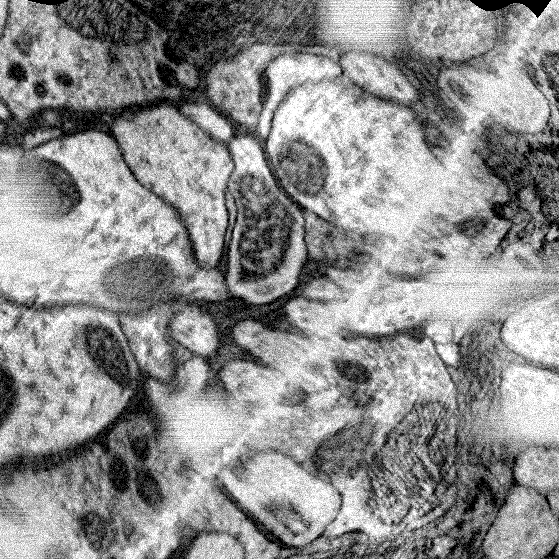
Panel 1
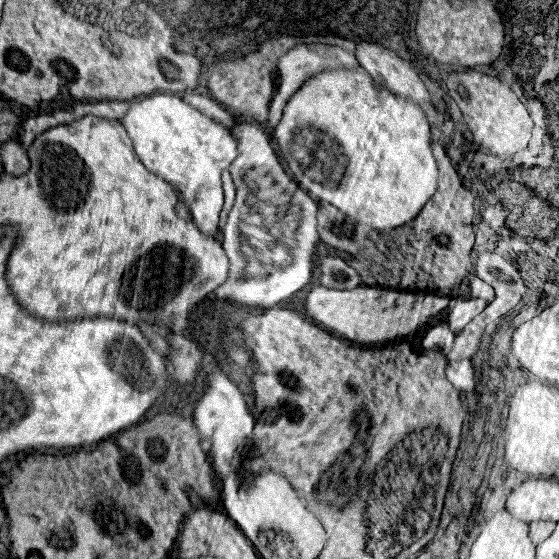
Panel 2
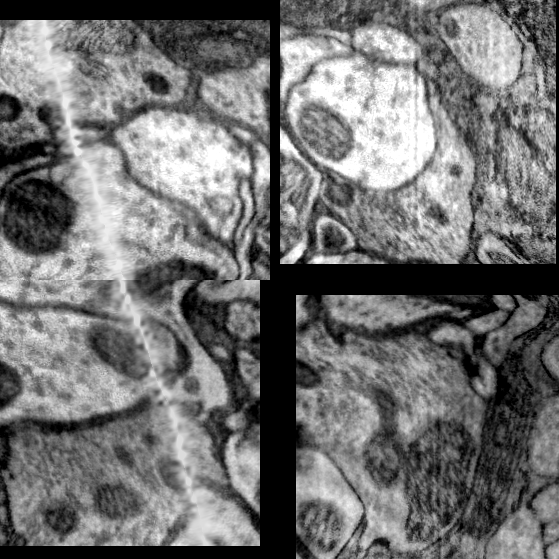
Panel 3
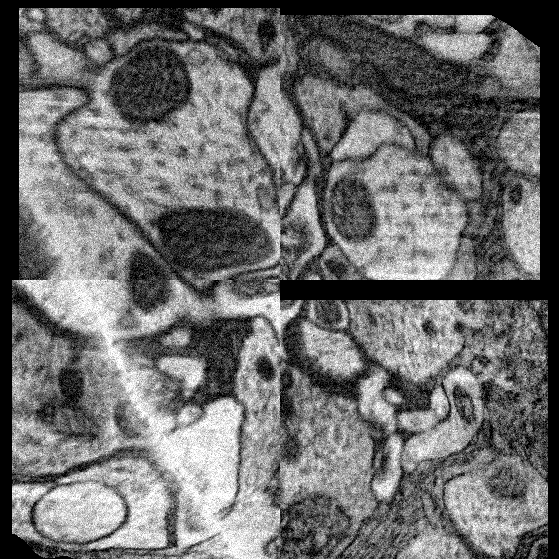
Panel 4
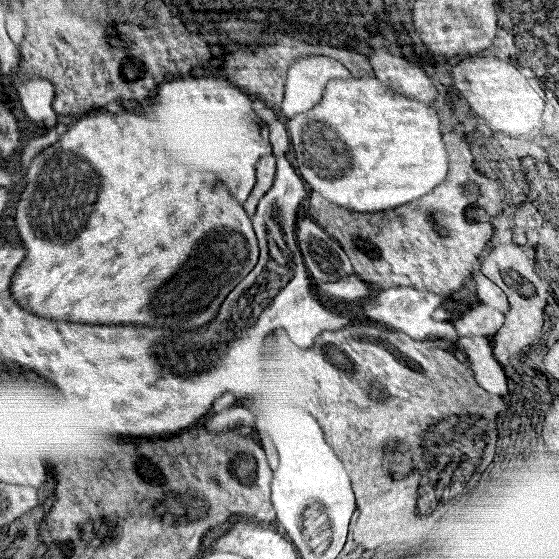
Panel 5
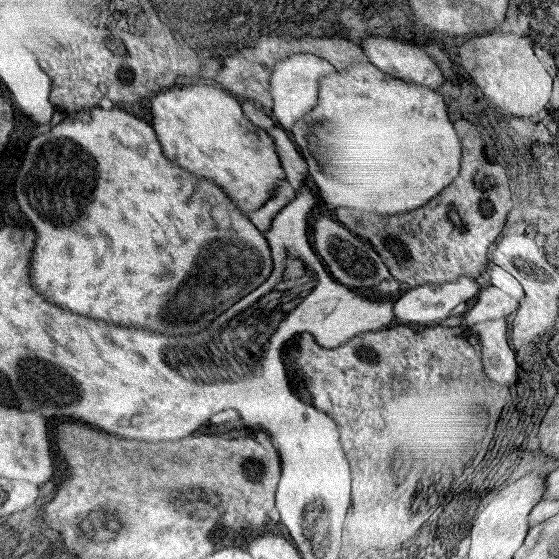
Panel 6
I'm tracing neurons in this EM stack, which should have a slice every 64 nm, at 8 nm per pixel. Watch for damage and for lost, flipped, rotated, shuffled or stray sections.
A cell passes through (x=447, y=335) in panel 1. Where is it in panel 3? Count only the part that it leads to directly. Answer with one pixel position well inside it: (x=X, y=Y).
(x=446, y=333)

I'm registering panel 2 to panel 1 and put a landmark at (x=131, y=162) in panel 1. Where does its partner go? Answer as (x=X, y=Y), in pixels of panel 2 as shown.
(x=133, y=149)

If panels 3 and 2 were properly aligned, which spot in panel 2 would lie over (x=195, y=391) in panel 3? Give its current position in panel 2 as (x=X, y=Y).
(x=219, y=415)

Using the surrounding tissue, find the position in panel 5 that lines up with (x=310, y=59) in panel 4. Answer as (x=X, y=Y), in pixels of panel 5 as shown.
(x=216, y=40)

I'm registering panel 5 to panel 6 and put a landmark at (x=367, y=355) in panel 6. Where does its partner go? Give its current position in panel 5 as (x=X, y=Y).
(x=343, y=358)

